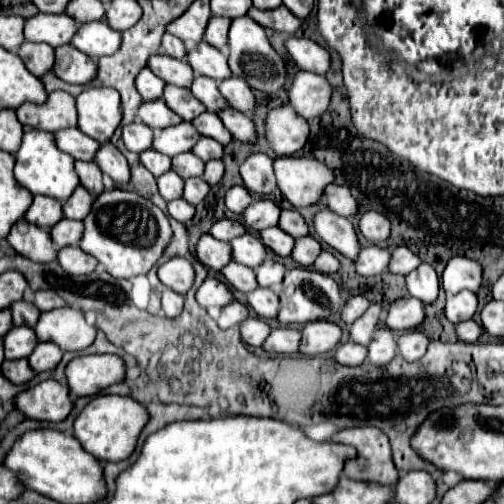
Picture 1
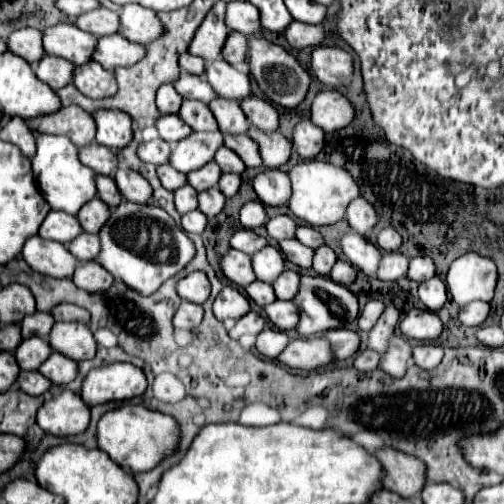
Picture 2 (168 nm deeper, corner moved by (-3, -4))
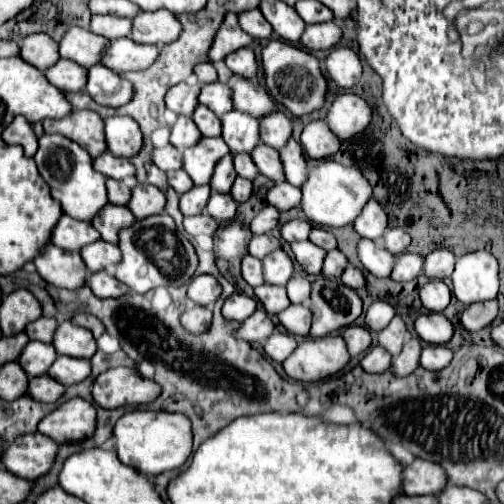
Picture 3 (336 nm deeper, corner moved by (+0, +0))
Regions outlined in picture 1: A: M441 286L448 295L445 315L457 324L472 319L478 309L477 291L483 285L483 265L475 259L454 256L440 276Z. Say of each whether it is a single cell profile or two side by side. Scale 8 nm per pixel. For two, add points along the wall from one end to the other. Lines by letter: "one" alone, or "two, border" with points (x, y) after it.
A: two, border (475, 293), (472, 290), (465, 289), (448, 295)

